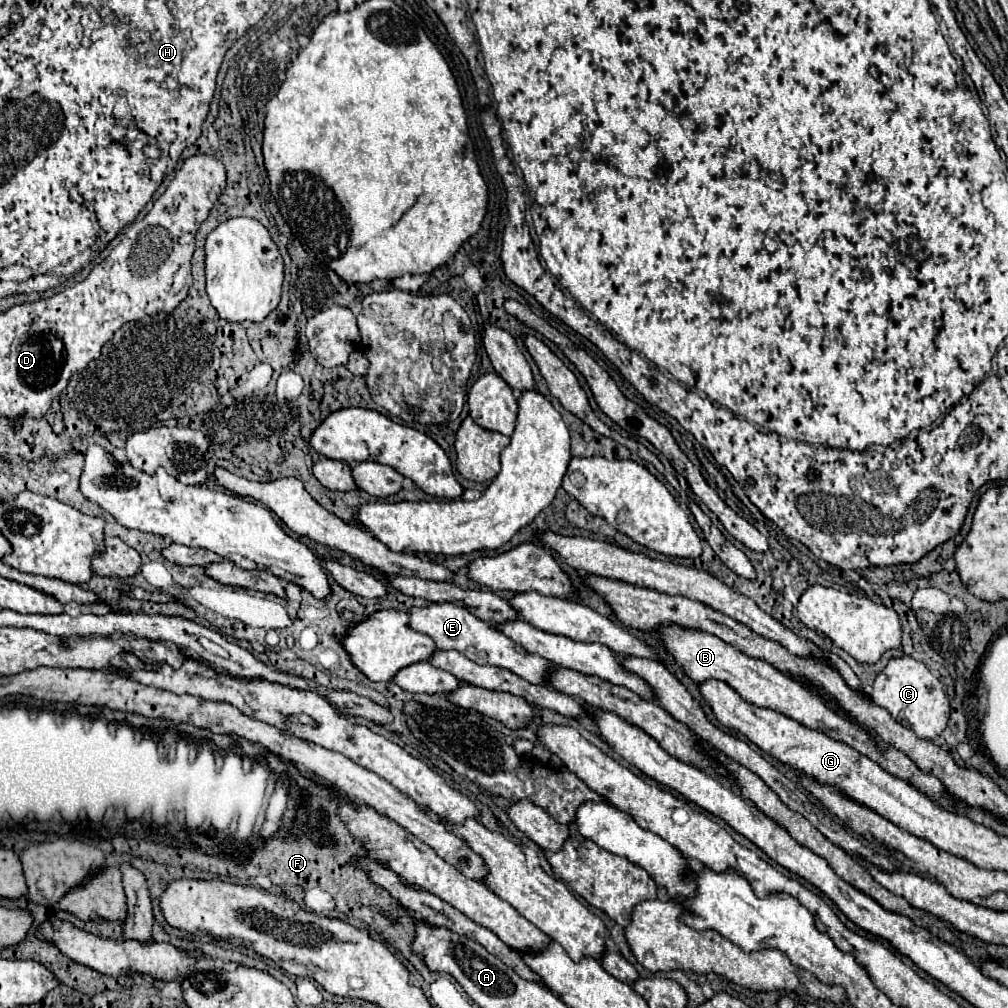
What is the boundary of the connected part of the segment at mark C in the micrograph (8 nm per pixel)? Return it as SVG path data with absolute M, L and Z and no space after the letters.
M908 655L888 661L888 665L874 679L870 697L876 705L884 707L896 721L902 723L906 719L920 739L934 739L946 729L950 707L940 681L926 669L922 661L916 661Z

